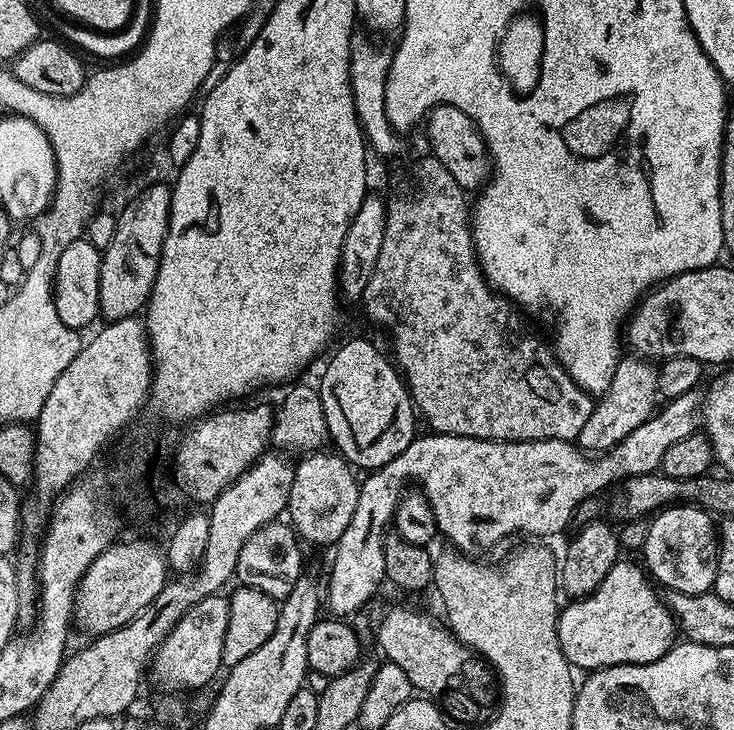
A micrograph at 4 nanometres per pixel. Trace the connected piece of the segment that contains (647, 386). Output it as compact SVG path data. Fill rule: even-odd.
M648 358L635 359L621 359L620 364L612 369L602 395L592 405L590 418L586 418L586 426L582 426L575 438L575 443L583 451L589 454L608 452L615 444L622 442L622 438L626 438L630 430L638 430L642 422L652 419L657 411L656 400L658 401L660 391L657 365Z

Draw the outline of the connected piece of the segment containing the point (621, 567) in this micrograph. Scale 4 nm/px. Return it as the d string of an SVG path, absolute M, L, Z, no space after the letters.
M627 558L617 560L610 574L602 578L602 582L592 593L573 599L565 608L563 605L559 609L556 618L558 642L562 646L562 654L573 669L595 670L623 664L658 662L658 658L662 658L677 643L678 629L672 611L664 603L661 593L655 592L657 589L649 573L639 563L637 564L631 564Z

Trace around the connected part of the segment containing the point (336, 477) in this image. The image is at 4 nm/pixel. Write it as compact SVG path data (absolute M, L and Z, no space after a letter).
M335 451L309 452L301 460L304 461L294 467L294 482L290 486L286 509L286 516L289 516L287 519L301 541L335 545L342 538L342 530L350 526L350 518L354 518L360 480L355 476L357 473L353 465Z

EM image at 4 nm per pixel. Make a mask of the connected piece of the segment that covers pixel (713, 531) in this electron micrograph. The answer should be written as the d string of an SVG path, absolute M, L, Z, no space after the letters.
M669 506L651 517L642 557L651 579L657 585L665 584L665 589L685 594L713 591L716 583L718 528L715 523L712 525L712 520L713 513L695 506Z

